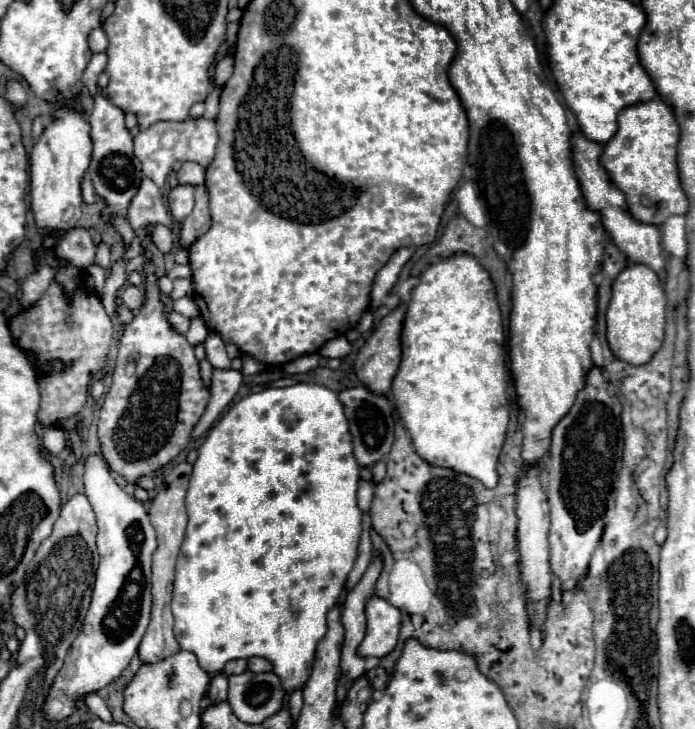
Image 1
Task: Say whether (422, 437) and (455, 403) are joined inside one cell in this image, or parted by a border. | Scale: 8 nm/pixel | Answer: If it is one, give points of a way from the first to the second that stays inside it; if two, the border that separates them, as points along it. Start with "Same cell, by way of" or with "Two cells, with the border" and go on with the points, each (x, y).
Same cell, by way of (439, 420)

